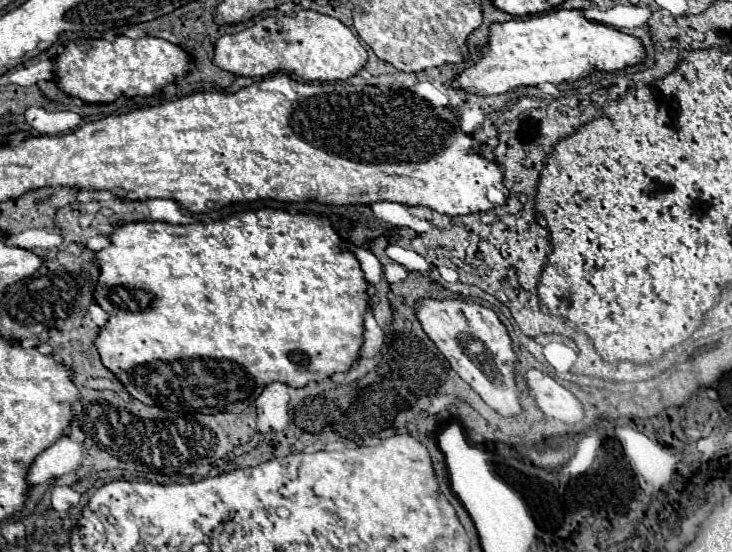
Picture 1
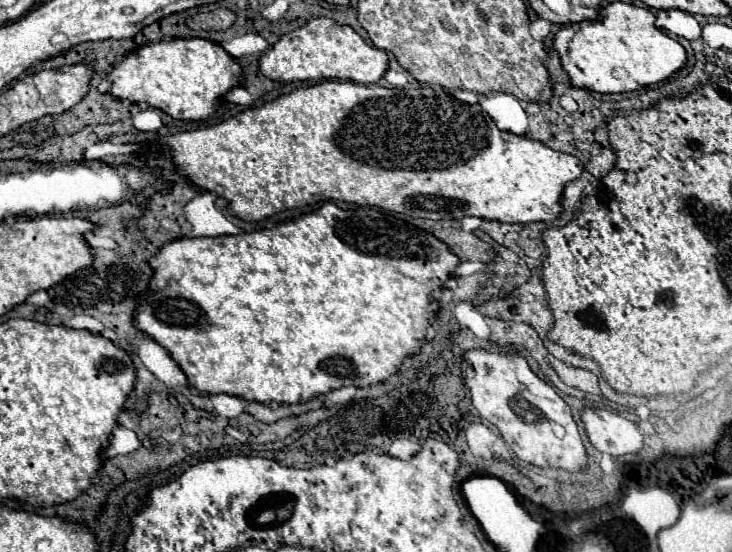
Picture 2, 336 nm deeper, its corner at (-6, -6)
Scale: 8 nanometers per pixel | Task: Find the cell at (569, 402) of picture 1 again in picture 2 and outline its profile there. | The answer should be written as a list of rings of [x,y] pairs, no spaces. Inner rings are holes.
[[[584,409],[582,421],[588,439],[600,453],[620,457],[636,453],[644,445],[644,435],[638,425],[616,413],[604,409]]]

